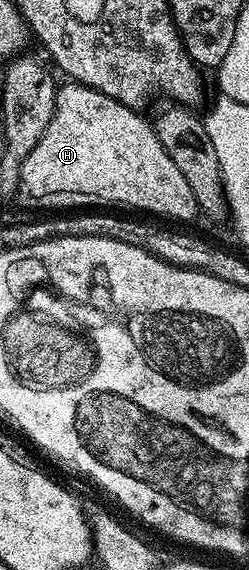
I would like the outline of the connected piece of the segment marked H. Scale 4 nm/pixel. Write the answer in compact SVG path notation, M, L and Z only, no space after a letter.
M65 81L56 91L54 116L42 132L42 140L20 165L20 186L36 198L48 198L51 194L85 194L100 202L113 202L116 206L129 206L132 210L145 210L160 218L173 218L173 223L184 224L197 217L198 207L190 184L178 172L178 164L170 160L162 140L158 140L153 123L143 117L143 113L131 110L126 104L106 96L81 82Z

